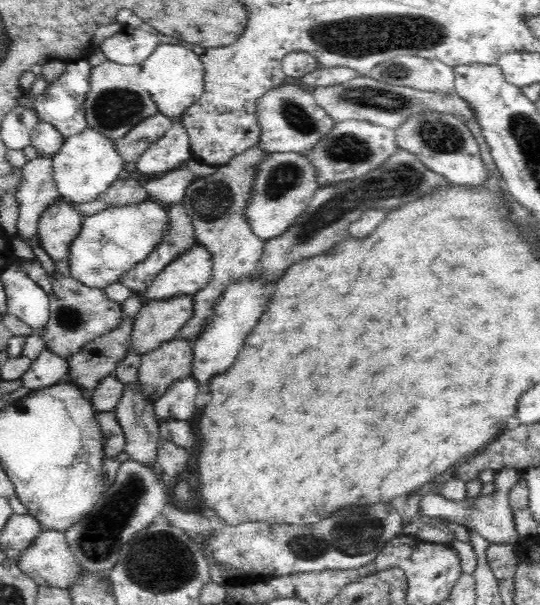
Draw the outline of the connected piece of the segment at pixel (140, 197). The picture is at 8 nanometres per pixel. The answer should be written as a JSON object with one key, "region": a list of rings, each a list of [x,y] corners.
{"region":[[[136,176],[127,179],[117,178],[96,201],[82,204],[77,211],[84,219],[107,209],[108,206],[135,205],[148,198],[147,190],[137,181]]]}

